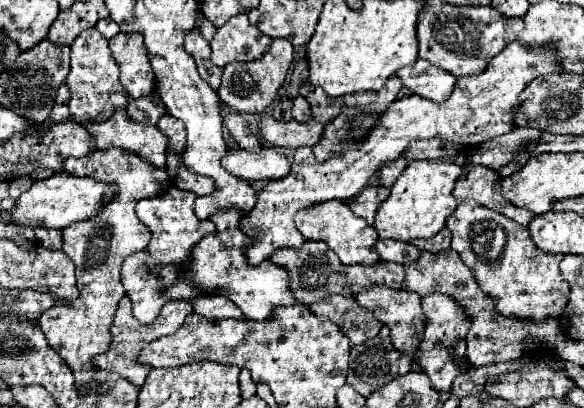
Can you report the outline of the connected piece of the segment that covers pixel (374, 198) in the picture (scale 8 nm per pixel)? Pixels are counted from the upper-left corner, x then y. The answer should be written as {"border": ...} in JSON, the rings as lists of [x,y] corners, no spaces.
{"border":[[[371,185],[371,187],[365,187],[361,189],[361,193],[349,201],[349,209],[365,219],[369,225],[373,225],[373,219],[375,219],[375,213],[379,209],[379,205],[383,203],[383,199],[389,197],[389,189],[383,187],[383,185]]]}

